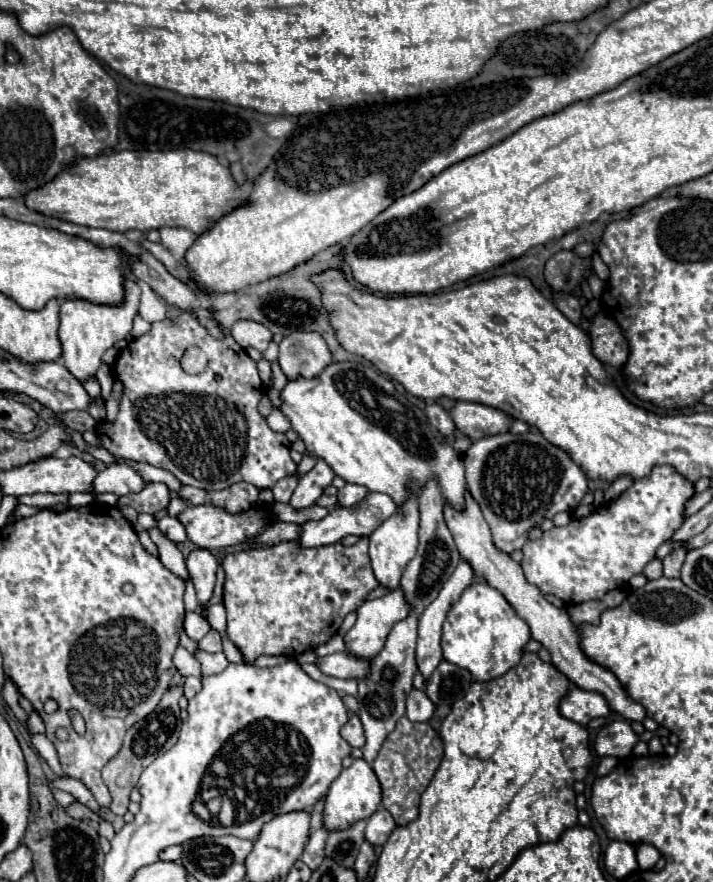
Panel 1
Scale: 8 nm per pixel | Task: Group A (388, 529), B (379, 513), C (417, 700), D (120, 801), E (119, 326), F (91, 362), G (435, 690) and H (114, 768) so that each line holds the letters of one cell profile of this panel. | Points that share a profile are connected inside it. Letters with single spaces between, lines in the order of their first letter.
A
B
C
D H
E F
G

